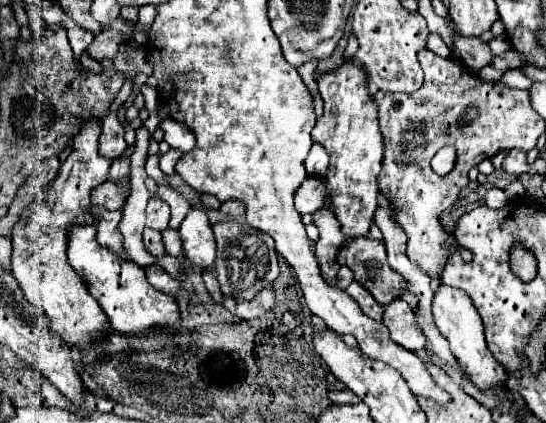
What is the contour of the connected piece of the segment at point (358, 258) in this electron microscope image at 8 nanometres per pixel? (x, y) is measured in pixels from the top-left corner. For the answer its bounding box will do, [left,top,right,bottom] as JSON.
[338,237,406,305]

